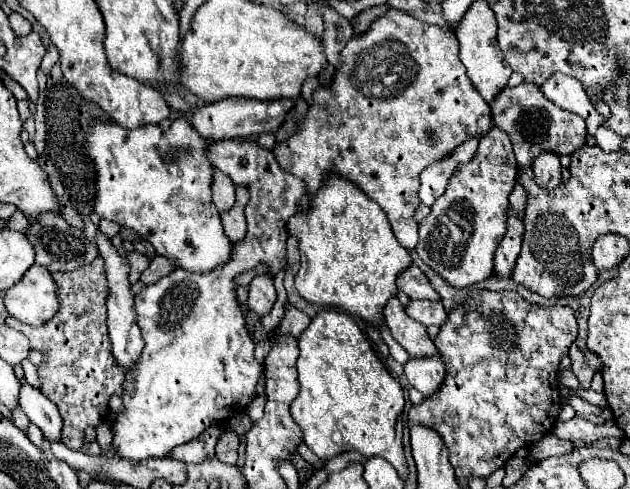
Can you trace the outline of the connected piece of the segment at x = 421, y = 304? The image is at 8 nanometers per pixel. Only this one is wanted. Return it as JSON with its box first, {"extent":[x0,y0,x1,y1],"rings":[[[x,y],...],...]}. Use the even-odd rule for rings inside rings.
{"extent":[405,301,447,327],"rings":[[[411,301],[409,307],[405,309],[407,315],[411,315],[415,321],[423,323],[425,327],[437,325],[441,327],[447,321],[447,311],[441,301]]]}

